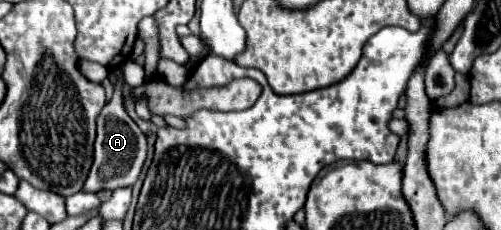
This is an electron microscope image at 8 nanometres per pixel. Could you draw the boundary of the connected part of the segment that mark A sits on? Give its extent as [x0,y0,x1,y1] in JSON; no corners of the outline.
[83,68,147,192]

